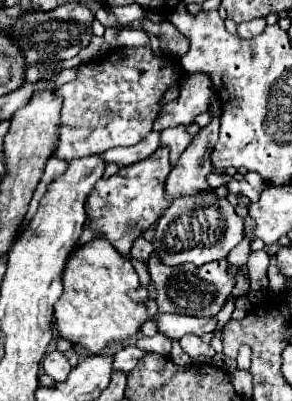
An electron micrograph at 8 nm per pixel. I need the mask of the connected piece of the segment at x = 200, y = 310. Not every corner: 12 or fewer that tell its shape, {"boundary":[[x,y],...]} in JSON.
{"boundary":[[150,254],[156,318],[216,316],[234,288],[228,260],[168,266]]}

